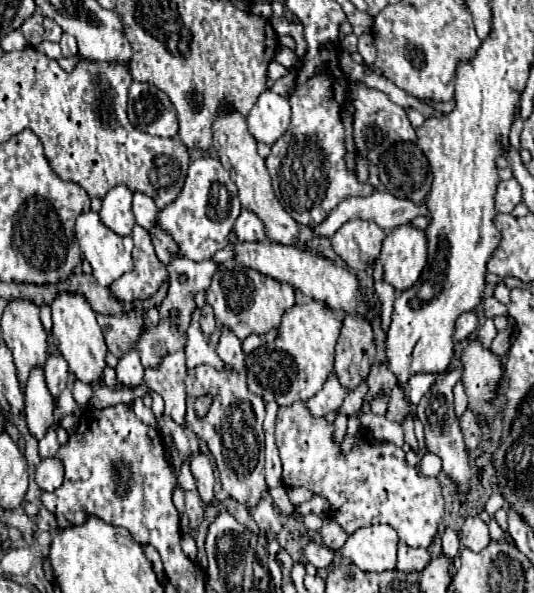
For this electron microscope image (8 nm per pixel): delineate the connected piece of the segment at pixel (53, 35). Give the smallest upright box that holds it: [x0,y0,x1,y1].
[43,19,62,43]

